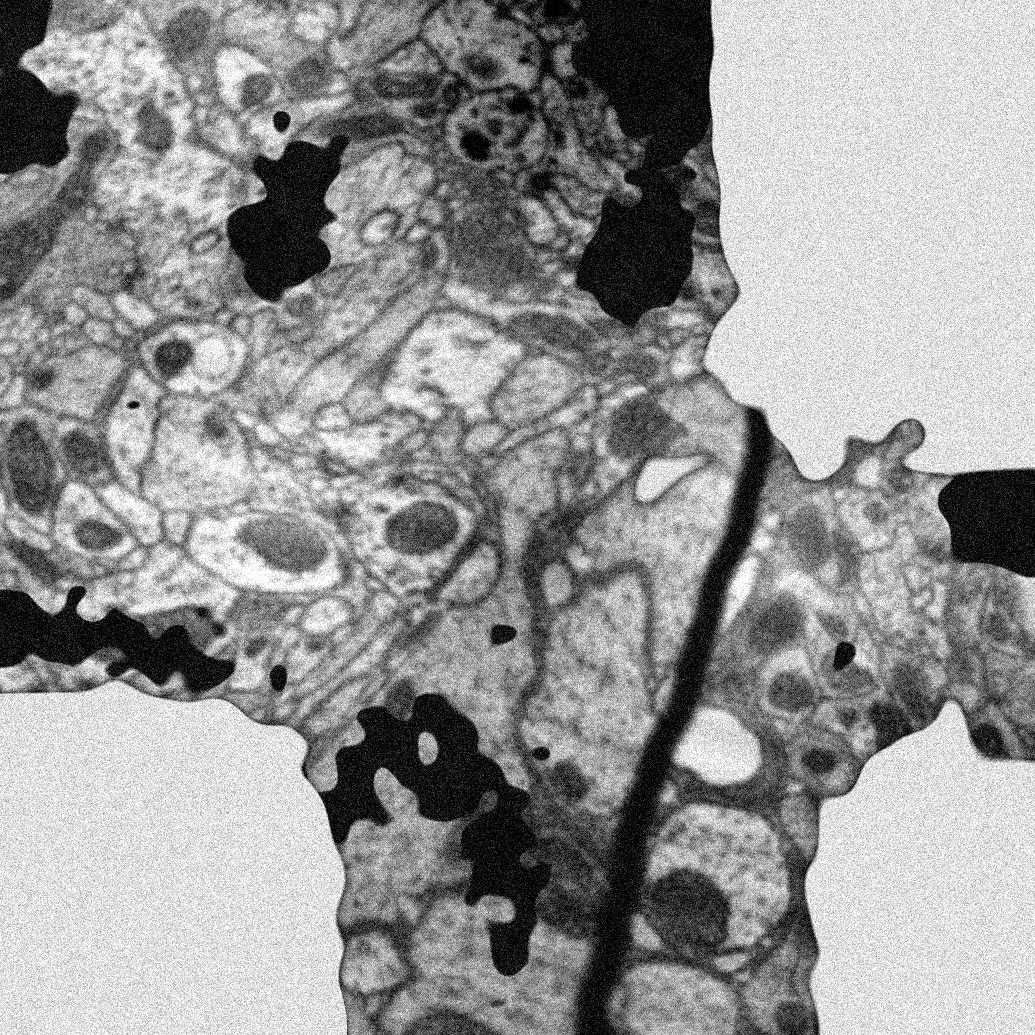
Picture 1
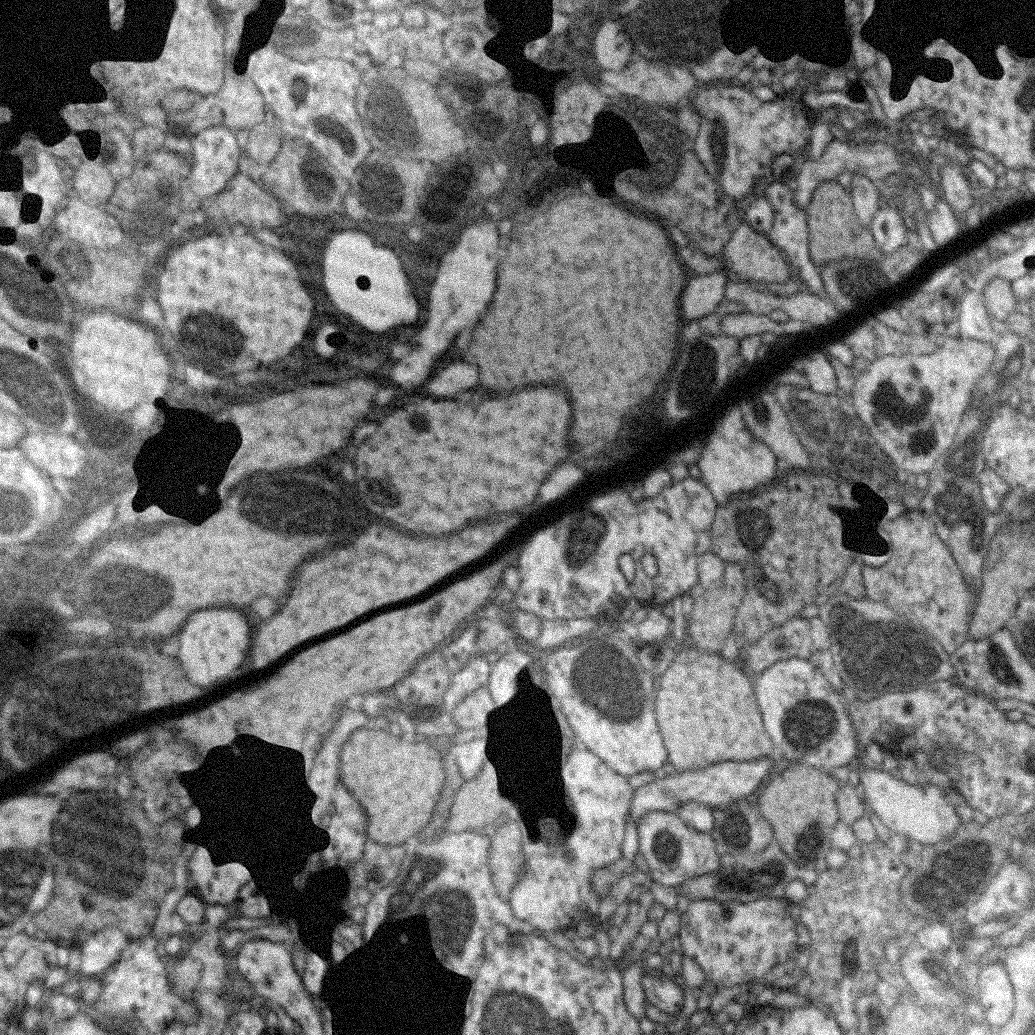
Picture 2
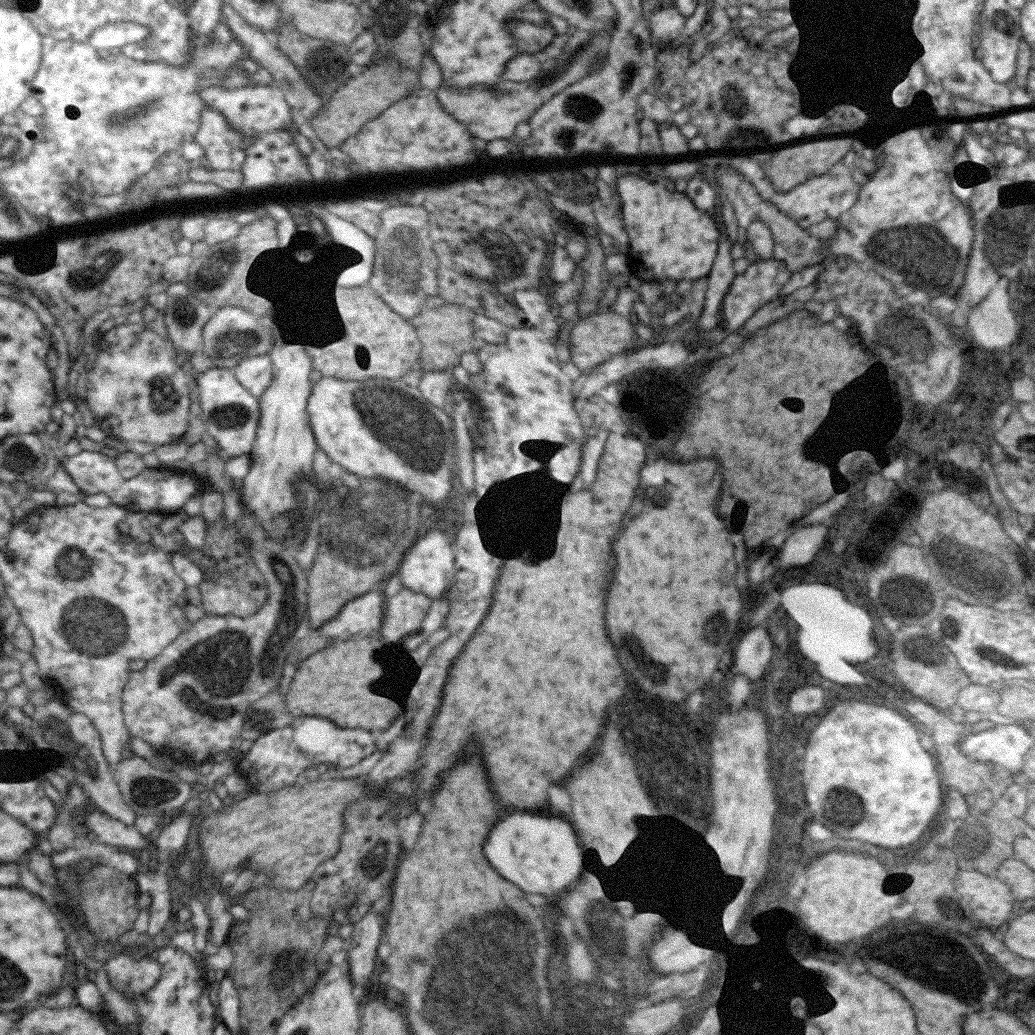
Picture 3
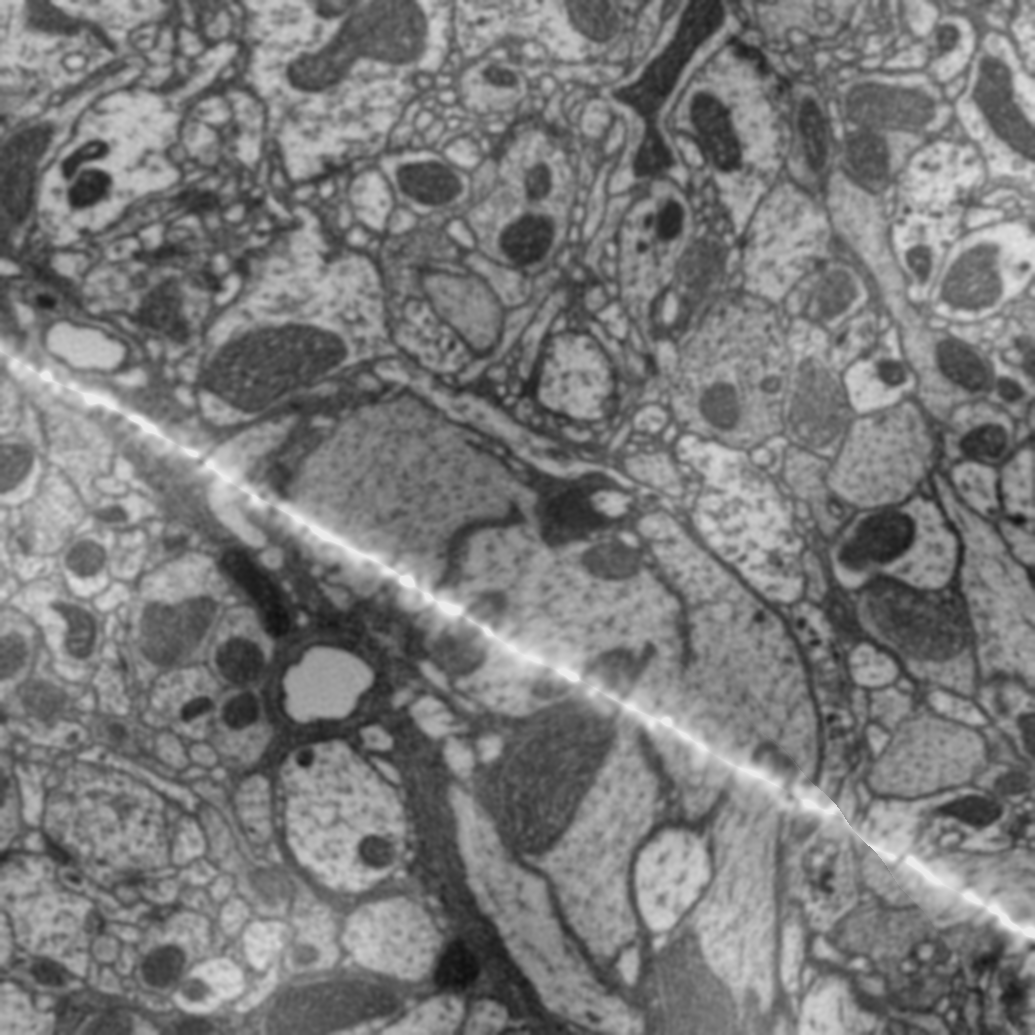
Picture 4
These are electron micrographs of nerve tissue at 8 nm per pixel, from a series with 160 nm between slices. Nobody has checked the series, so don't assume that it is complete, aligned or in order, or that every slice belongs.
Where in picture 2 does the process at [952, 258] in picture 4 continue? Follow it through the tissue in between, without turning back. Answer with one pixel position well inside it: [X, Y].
[927, 816]

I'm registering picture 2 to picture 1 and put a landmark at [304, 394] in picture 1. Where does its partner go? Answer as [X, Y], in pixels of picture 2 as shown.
[741, 588]

